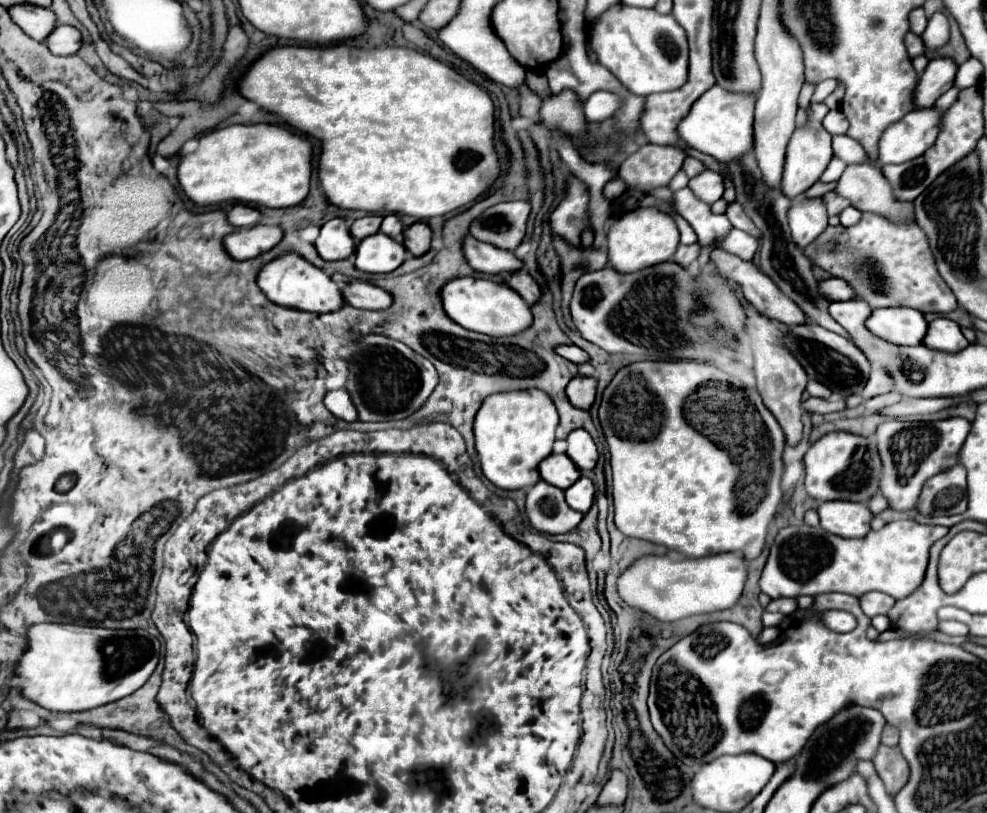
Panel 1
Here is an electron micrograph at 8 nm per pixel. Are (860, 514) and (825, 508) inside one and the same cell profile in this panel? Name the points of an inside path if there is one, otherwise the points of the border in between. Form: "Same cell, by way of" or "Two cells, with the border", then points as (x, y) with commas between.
Same cell, by way of (845, 507)

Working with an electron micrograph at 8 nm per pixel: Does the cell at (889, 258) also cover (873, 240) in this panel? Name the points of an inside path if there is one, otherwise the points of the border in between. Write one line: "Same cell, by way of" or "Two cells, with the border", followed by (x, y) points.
Same cell, by way of (878, 248)

